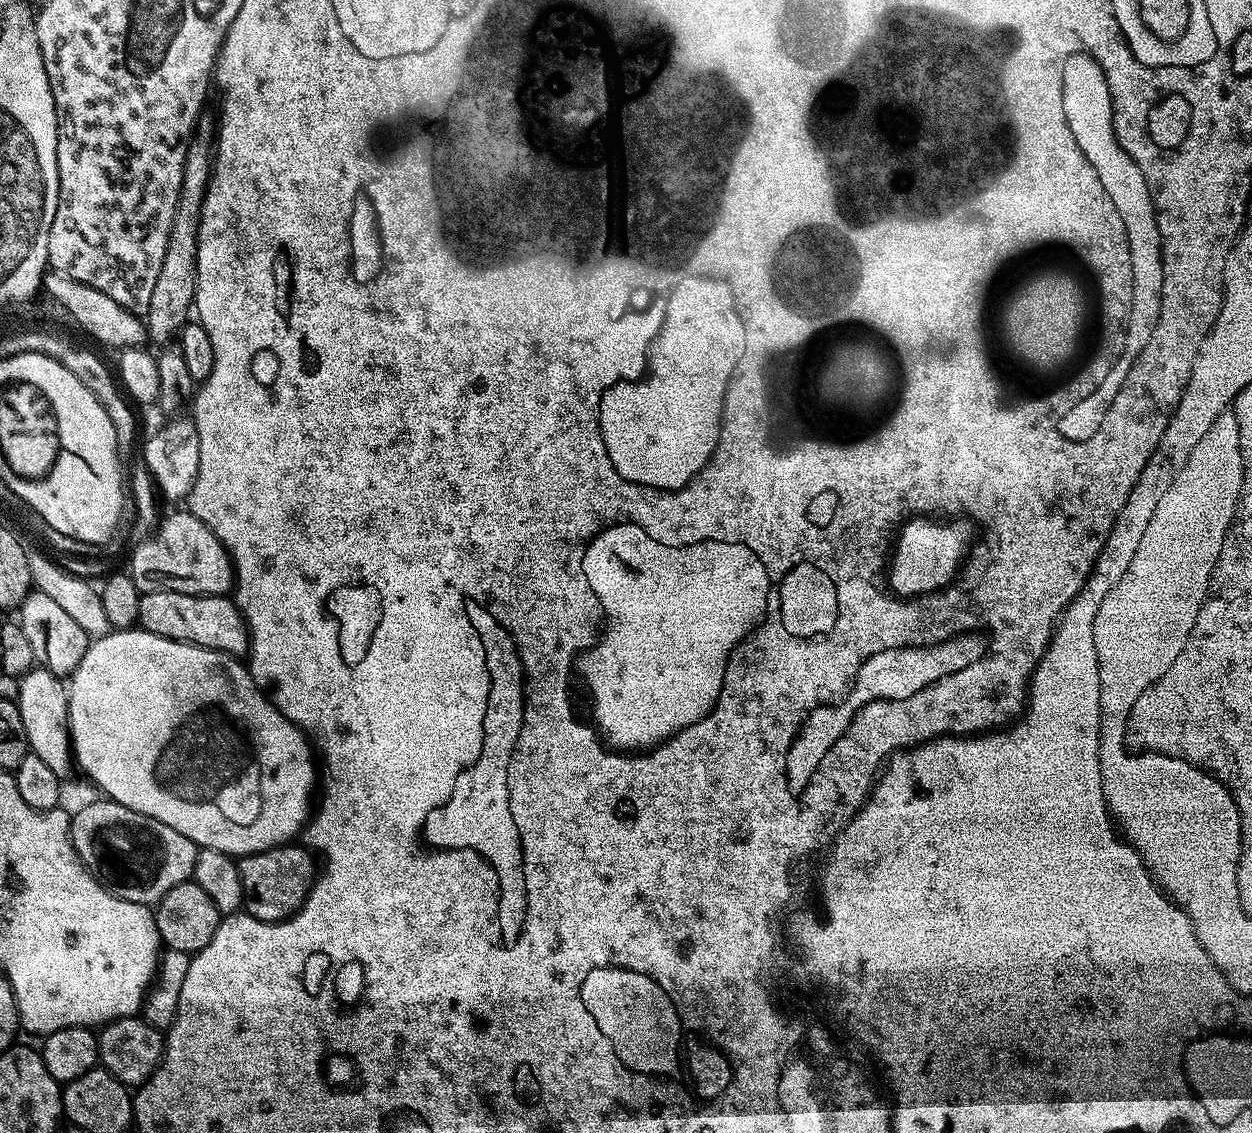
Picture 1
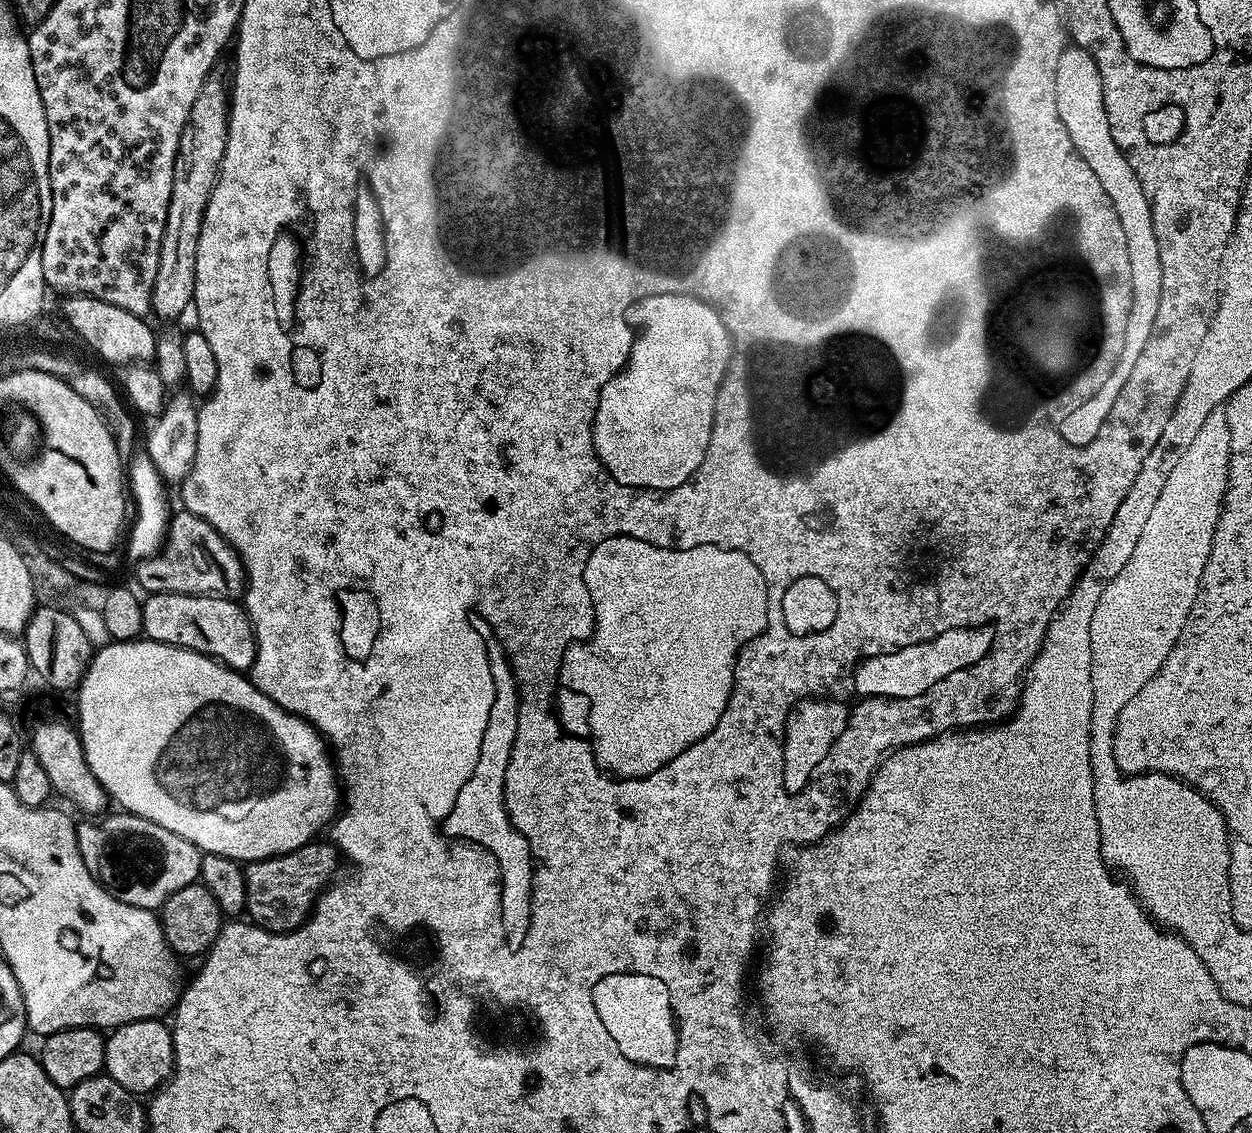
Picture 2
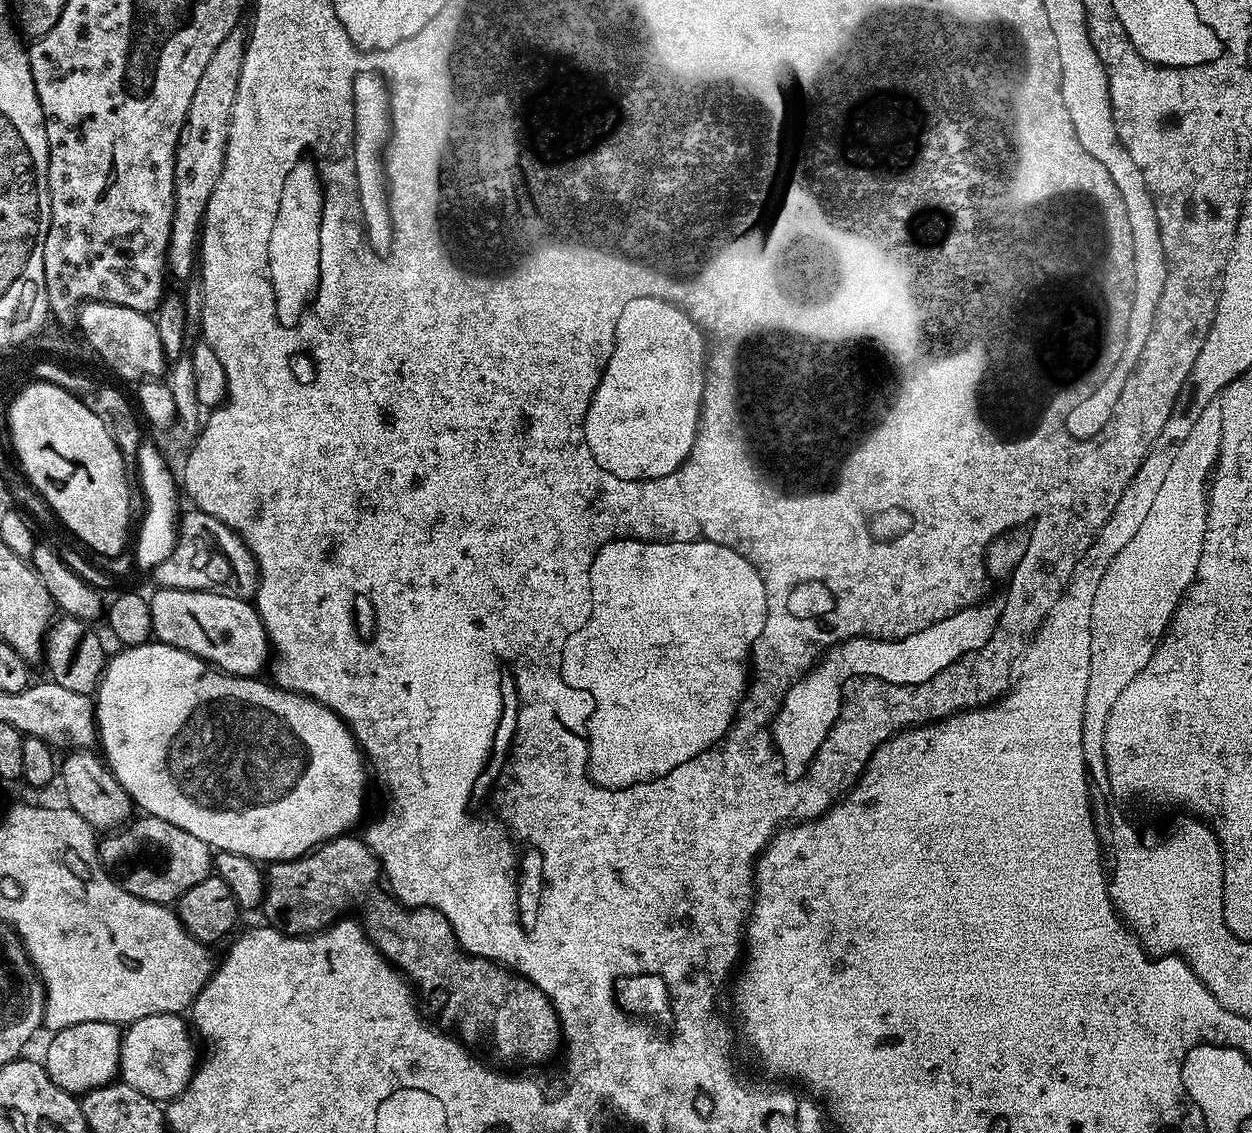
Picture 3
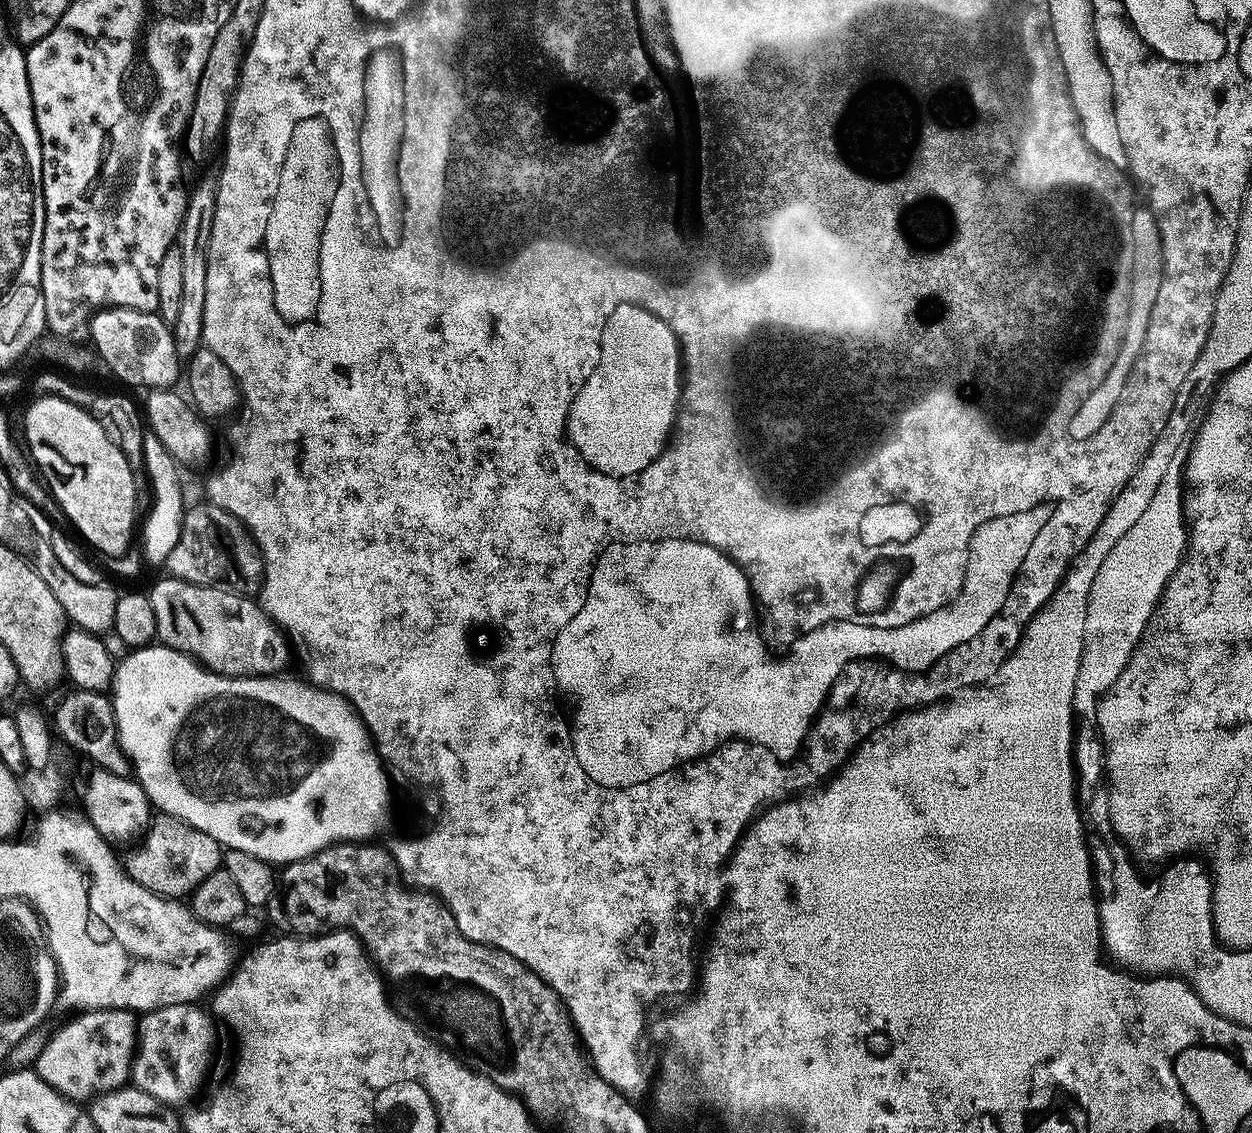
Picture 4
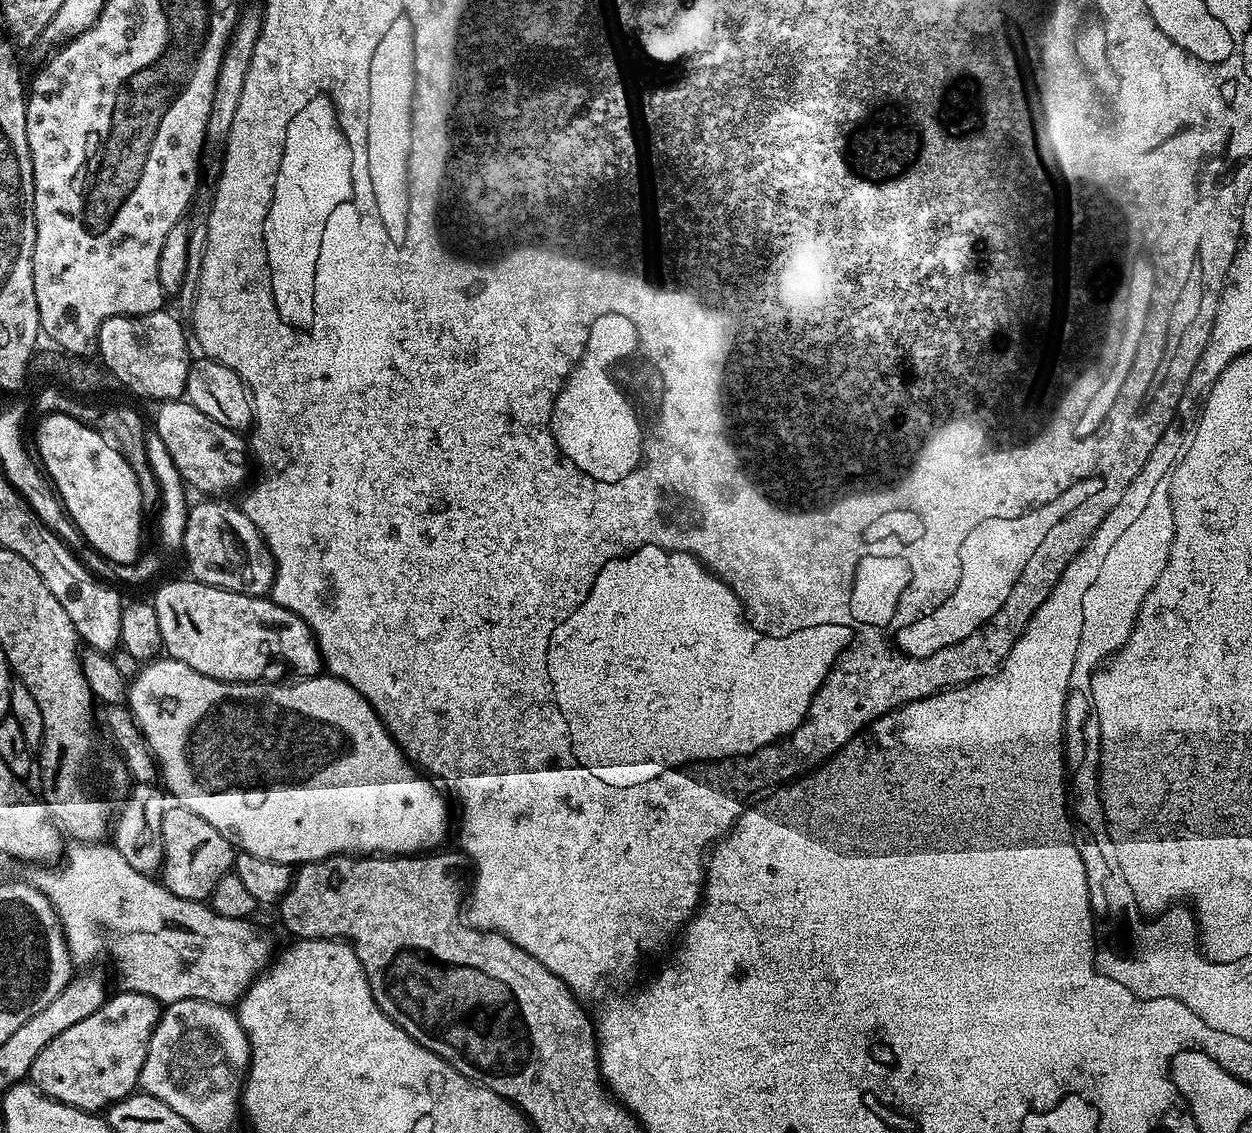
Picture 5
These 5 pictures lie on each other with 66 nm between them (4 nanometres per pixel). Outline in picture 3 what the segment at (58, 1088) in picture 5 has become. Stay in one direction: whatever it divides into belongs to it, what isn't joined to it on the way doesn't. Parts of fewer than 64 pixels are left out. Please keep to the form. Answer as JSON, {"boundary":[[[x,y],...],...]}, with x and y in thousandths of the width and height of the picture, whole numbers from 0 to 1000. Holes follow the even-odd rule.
{"boundary":[[[72,900],[53,906],[41,915],[34,938],[38,951],[50,962],[58,966],[71,964],[93,952],[96,944],[96,916],[97,911],[88,902]]]}

